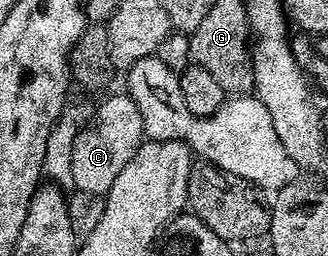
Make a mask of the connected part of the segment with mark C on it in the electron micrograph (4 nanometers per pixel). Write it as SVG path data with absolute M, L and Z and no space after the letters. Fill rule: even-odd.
M120 91L109 97L93 113L86 125L82 124L75 135L75 148L71 151L72 188L91 191L91 195L104 197L111 191L111 183L119 179L119 171L135 159L135 151L146 140L143 115L129 98L128 92Z

